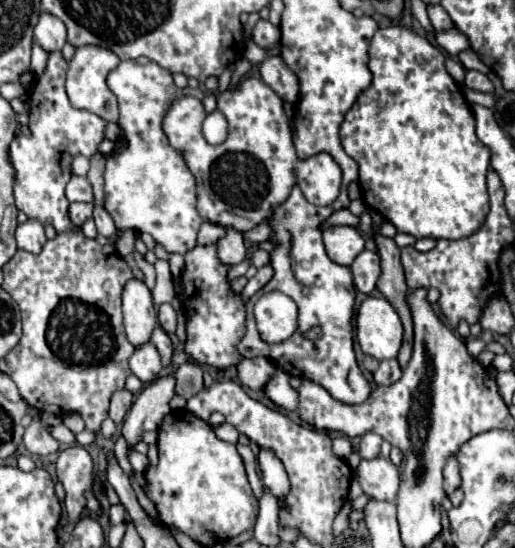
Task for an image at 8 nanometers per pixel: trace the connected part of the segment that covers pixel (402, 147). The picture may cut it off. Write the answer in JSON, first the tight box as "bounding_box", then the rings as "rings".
{"bounding_box":[340,26,490,240],"rings":[[[388,26],[372,36],[368,58],[372,84],[356,98],[340,126],[342,146],[360,166],[364,202],[392,222],[398,232],[412,234],[414,238],[458,240],[474,234],[488,214],[486,172],[490,150],[474,132],[472,108],[460,84],[446,72],[444,54],[412,30]]]}

